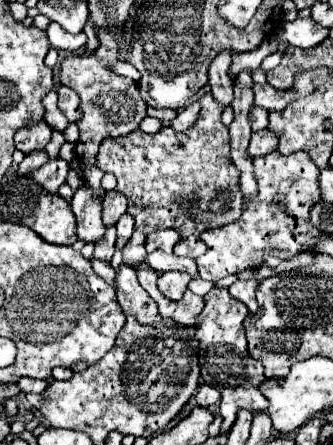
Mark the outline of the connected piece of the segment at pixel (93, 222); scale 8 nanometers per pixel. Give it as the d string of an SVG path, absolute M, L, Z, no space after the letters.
M80 186L70 202L70 208L78 222L78 240L100 242L104 238L106 226L102 224L102 204L94 200L90 186Z

